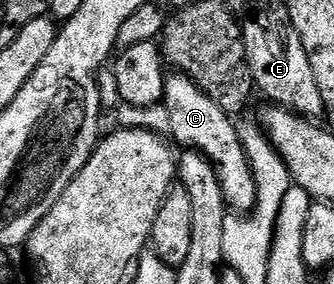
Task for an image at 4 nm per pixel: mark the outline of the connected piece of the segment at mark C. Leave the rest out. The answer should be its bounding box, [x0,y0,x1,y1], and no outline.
[161,74,257,214]

